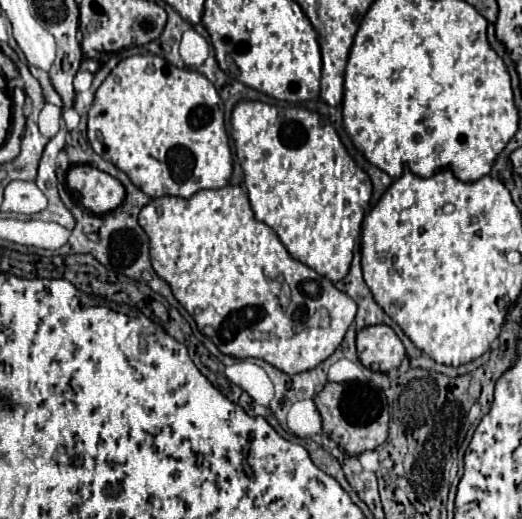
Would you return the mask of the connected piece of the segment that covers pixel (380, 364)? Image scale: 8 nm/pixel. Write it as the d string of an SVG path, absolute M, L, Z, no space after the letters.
M386 324L362 328L356 336L360 362L374 372L388 372L398 368L404 358L404 344L396 332Z

